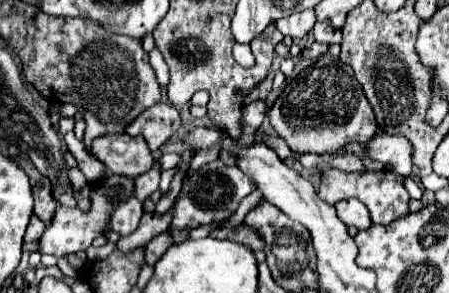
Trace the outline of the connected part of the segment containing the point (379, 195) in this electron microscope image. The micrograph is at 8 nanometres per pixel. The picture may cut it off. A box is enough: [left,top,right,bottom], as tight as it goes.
[319,169,409,225]

